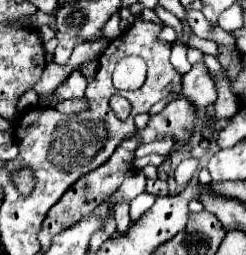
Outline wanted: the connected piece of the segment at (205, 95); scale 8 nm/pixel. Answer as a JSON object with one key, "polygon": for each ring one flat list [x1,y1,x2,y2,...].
{"polygon":[[204,59,192,65,192,69,182,77,182,93,194,103,196,109,202,109,216,101,216,87,208,75]]}

